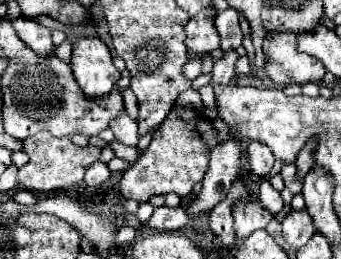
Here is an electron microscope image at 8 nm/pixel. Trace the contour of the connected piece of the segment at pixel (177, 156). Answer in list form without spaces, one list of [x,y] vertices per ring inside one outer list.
[[[174,105],[164,123],[152,135],[148,149],[128,171],[124,171],[118,183],[120,193],[126,199],[136,199],[138,203],[146,203],[152,195],[162,193],[178,193],[180,197],[188,197],[192,193],[192,187],[204,179],[204,173],[208,169],[208,157],[218,145],[216,139],[218,131],[208,117],[200,115],[192,107]]]

